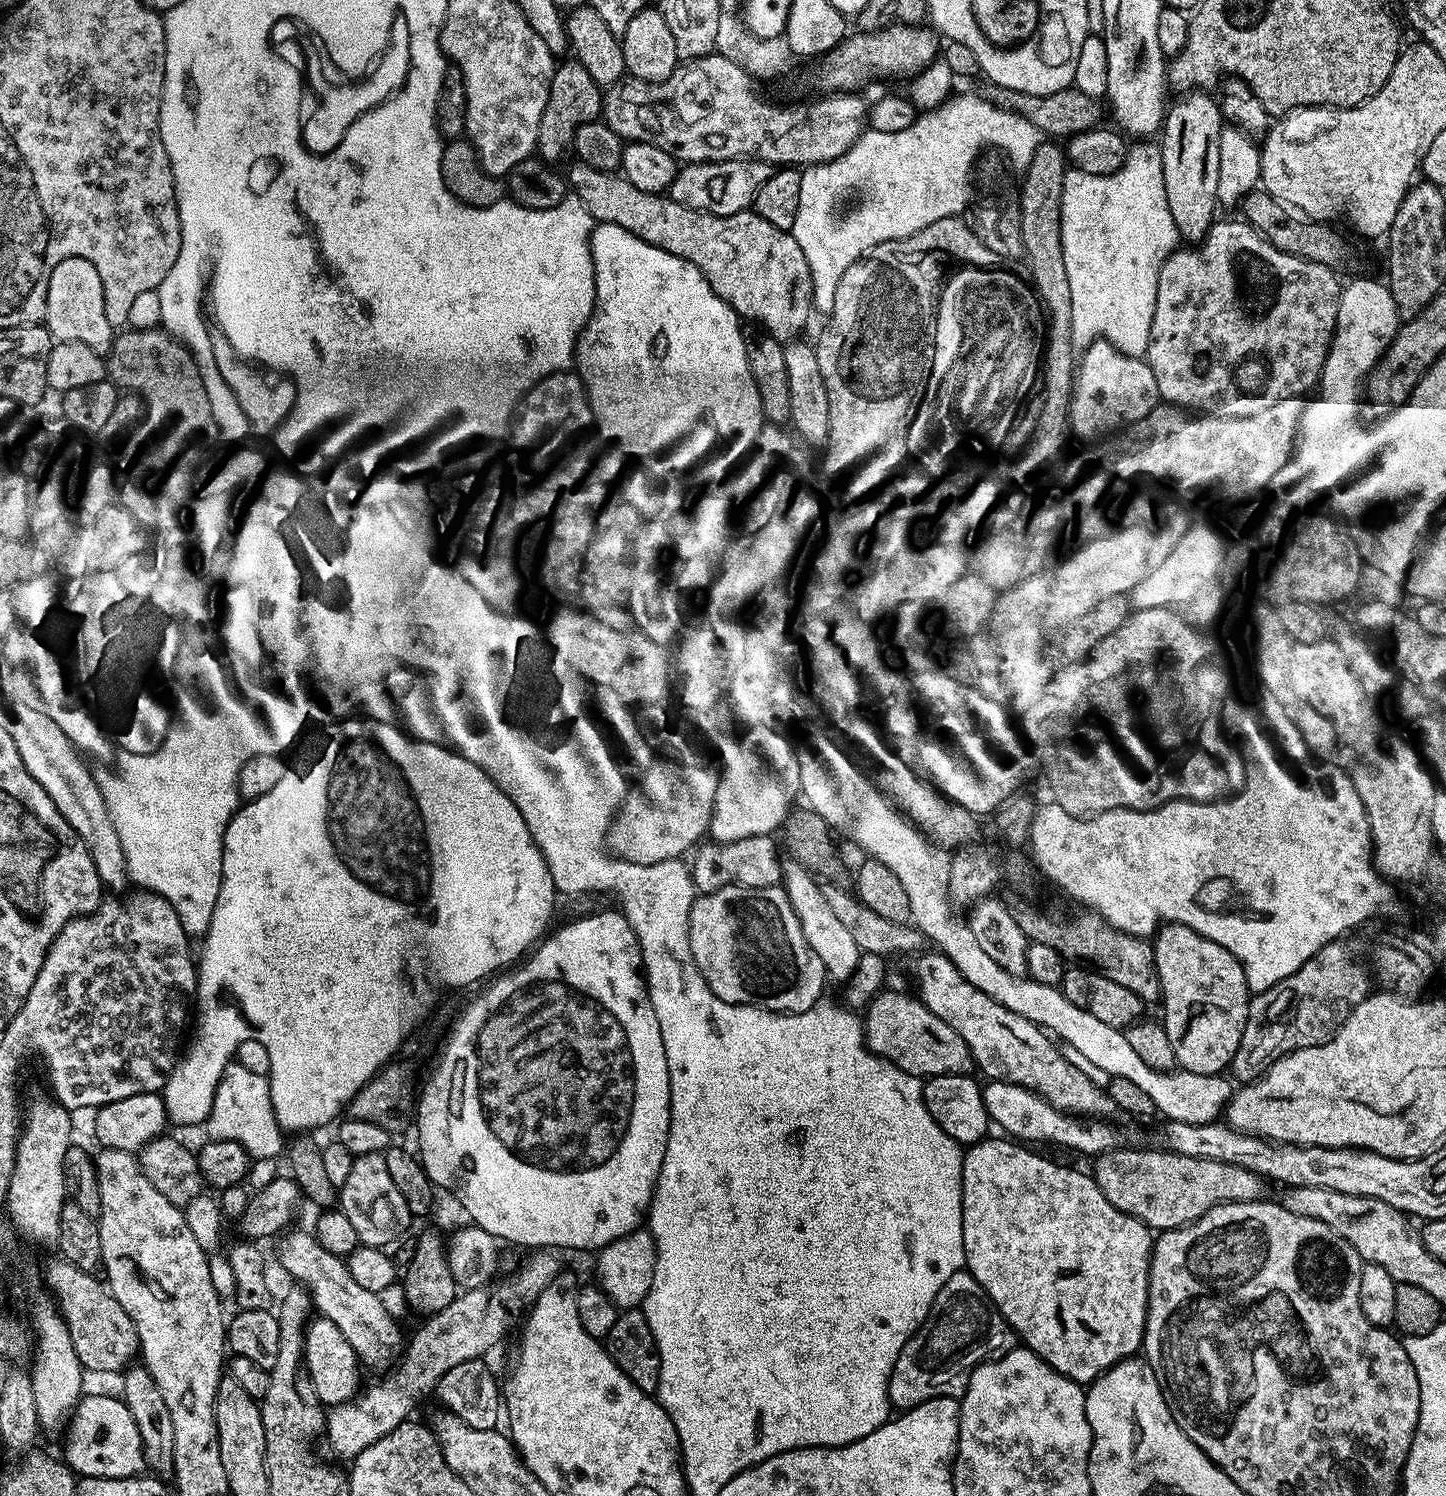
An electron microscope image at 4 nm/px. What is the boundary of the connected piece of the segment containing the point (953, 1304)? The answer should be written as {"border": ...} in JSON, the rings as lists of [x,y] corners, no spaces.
{"border":[[[968,1271],[956,1272],[938,1290],[920,1329],[902,1346],[888,1383],[889,1405],[907,1410],[939,1396],[963,1397],[968,1375],[978,1365],[1004,1356],[1017,1344],[1018,1337],[1005,1316],[986,1303],[984,1287]]]}

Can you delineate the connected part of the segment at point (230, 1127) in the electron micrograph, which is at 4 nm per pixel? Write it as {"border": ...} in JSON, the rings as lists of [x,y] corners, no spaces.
{"border":[[[229,1062],[225,1066],[224,1077],[216,1083],[212,1093],[212,1109],[206,1121],[207,1128],[207,1135],[211,1139],[236,1142],[248,1152],[249,1157],[255,1159],[257,1156],[260,1160],[268,1160],[279,1152],[281,1155],[286,1144],[280,1123],[276,1121],[272,1109],[268,1077],[253,1074],[235,1062]]]}

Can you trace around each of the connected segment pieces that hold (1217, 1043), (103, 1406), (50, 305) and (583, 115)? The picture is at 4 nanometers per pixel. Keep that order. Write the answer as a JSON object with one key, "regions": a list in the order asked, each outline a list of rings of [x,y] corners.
{"regions":[[[[1165,923],[1154,937],[1154,947],[1162,1005],[1164,1004],[1162,1023],[1166,1030],[1166,1038],[1170,1038],[1170,1046],[1174,1046],[1177,1065],[1190,1074],[1221,1075],[1231,1065],[1242,1042],[1242,1030],[1246,1030],[1250,993],[1244,967],[1234,954],[1230,954],[1230,950],[1190,930],[1190,926]]],[[[81,1395],[80,1403],[72,1411],[72,1419],[66,1425],[67,1432],[62,1460],[77,1477],[130,1480],[145,1471],[142,1438],[138,1434],[138,1426],[134,1426],[134,1414],[130,1414],[123,1399]]],[[[64,258],[51,271],[47,286],[46,310],[43,323],[53,341],[65,344],[78,342],[90,346],[102,357],[107,357],[116,337],[105,314],[105,288],[98,270],[86,258]]],[[[568,58],[560,63],[555,65],[552,74],[550,94],[546,102],[546,110],[542,110],[542,122],[538,126],[536,139],[536,152],[539,159],[545,162],[557,162],[556,160],[562,159],[564,155],[569,155],[573,151],[576,128],[588,121],[599,121],[602,116],[602,89],[596,85],[594,78],[590,78],[586,66],[582,66],[575,58]]]]}

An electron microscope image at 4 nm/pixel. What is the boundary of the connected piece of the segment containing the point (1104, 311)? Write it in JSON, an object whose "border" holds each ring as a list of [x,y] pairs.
{"border":[[[1136,142],[1129,147],[1124,164],[1116,172],[1110,174],[1086,174],[1082,170],[1072,168],[1065,171],[1062,182],[1062,206],[1060,207],[1060,241],[1062,242],[1062,262],[1066,262],[1066,279],[1070,282],[1070,310],[1072,311],[1072,347],[1083,350],[1091,346],[1095,340],[1108,340],[1117,350],[1127,356],[1147,357],[1150,342],[1150,326],[1154,318],[1154,302],[1158,294],[1158,274],[1166,262],[1168,255],[1178,247],[1178,233],[1174,226],[1174,218],[1170,218],[1170,206],[1166,202],[1166,182],[1162,170],[1162,154],[1159,143]]]}

